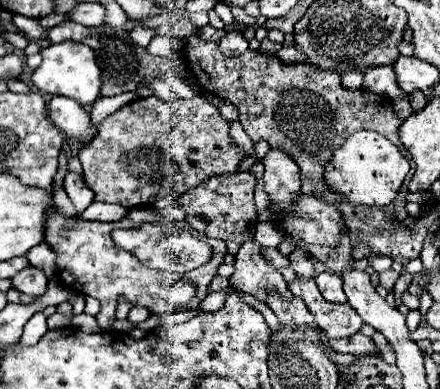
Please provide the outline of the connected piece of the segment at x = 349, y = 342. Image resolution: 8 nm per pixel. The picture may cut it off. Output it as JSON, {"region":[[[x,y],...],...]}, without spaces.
{"region":[[[355,333],[345,339],[329,339],[327,345],[337,353],[357,353],[357,355],[373,353],[373,349],[375,349],[371,337],[365,337],[361,333]]]}

